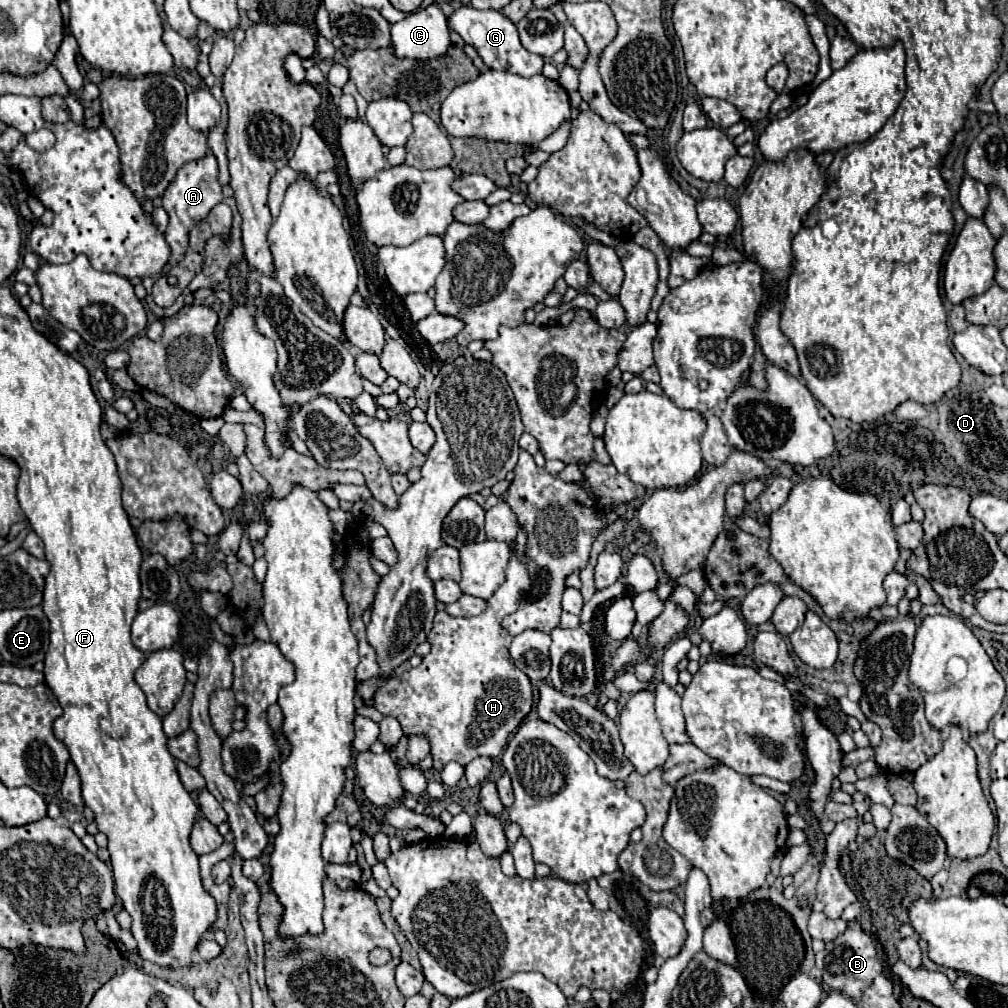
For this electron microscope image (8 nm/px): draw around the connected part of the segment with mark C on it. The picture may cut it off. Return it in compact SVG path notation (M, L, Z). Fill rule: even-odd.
M435 3L391 25L391 39L397 57L411 59L441 57L451 45L447 17Z

